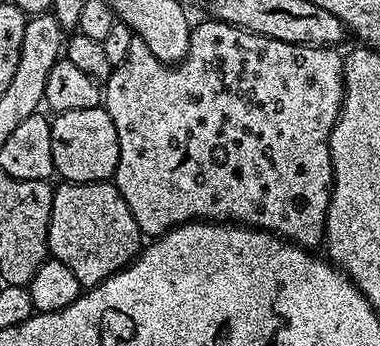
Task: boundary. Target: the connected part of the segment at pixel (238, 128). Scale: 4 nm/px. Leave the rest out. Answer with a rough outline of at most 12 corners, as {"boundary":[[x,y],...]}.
{"boundary":[[206,20],[102,105],[139,233],[323,242],[338,49]]}

